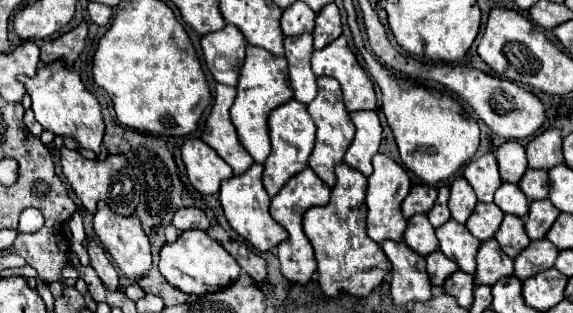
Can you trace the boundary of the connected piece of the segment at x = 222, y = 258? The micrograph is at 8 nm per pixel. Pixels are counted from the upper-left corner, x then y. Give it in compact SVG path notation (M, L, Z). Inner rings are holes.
M185 230L175 242L165 244L161 248L159 270L173 288L197 296L219 292L231 286L241 274L241 268L235 262L235 258L229 252L225 252L225 248L203 230Z

